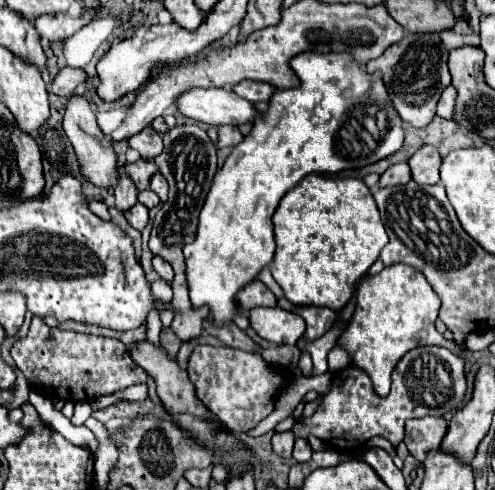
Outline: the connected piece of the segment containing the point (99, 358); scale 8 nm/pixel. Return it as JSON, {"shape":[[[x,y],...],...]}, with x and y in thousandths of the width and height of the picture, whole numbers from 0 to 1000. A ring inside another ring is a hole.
{"shape":[[[77,645],[65,649],[53,690],[32,694],[20,718],[32,751],[53,767],[61,792],[117,816],[190,816],[267,784],[287,784],[299,771],[299,763],[271,743],[259,710],[242,694],[101,669]]]}

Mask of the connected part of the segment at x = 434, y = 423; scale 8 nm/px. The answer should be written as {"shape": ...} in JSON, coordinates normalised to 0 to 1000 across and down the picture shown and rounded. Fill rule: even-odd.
{"shape":[[[861,849],[861,853],[836,853],[820,861],[820,890],[816,906],[824,910],[828,927],[840,939],[857,939],[861,927],[893,906],[893,894],[901,886],[901,857],[881,853],[881,849]]]}

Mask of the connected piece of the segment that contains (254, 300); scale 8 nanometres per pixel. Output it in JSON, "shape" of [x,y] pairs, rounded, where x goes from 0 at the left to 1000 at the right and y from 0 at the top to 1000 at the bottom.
{"shape":[[[509,571],[501,576],[481,600],[477,600],[477,616],[485,633],[509,633],[517,624],[558,624],[558,608],[554,600],[525,576],[525,571]]]}

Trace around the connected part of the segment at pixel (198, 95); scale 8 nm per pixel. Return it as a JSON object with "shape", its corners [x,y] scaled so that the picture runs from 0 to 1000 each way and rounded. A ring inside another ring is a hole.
{"shape":[[[384,180],[356,200],[356,224],[376,241],[428,257],[481,257],[521,233],[501,204],[457,180]]]}

